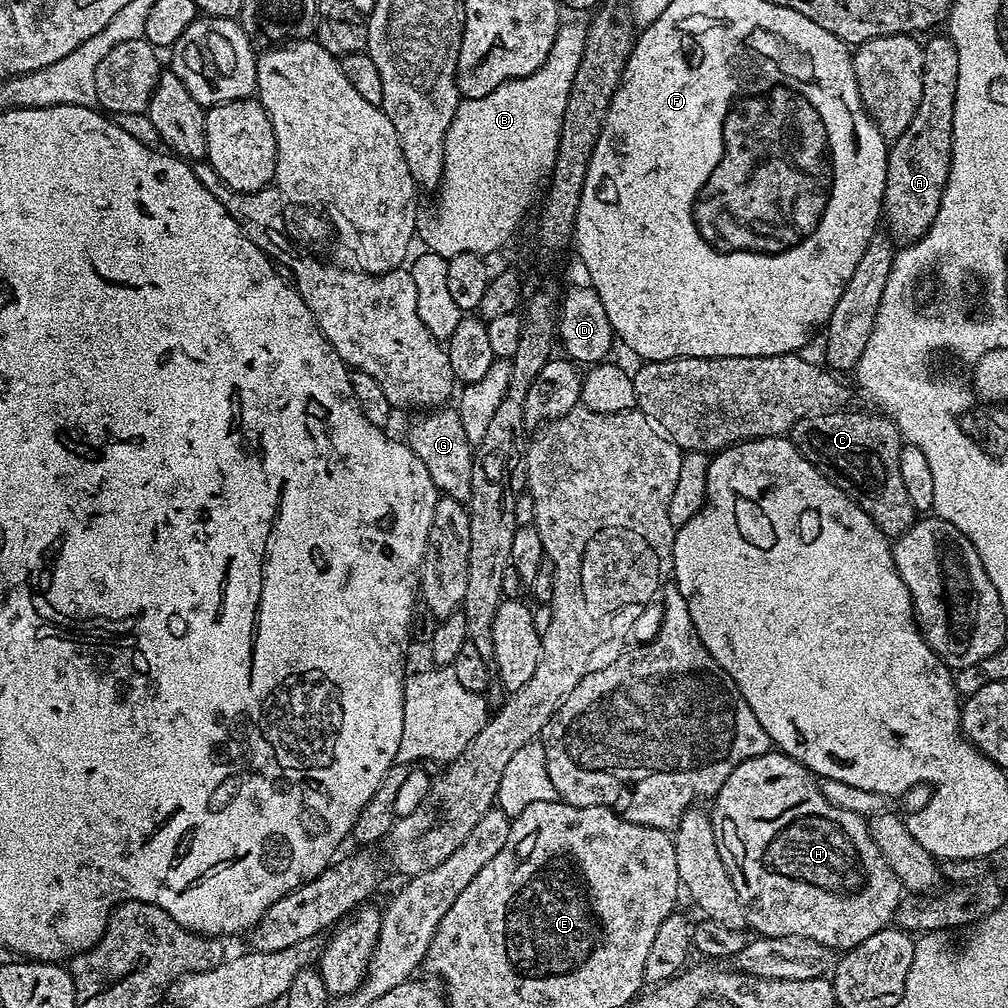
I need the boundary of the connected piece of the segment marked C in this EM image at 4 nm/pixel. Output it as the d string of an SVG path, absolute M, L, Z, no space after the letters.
M833 410L802 418L790 431L792 444L826 478L838 486L858 505L884 535L895 538L916 523L918 513L906 494L902 473L898 471L898 454L902 437L894 421L879 411L848 412Z

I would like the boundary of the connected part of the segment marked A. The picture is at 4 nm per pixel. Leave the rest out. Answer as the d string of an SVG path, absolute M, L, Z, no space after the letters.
M929 35L922 50L922 102L897 140L888 149L886 190L882 209L883 227L888 227L897 245L913 244L926 234L938 212L952 161L954 94L958 86L958 50L946 35Z

